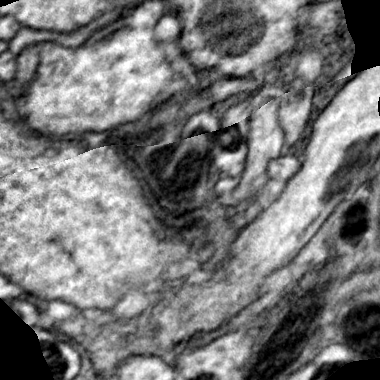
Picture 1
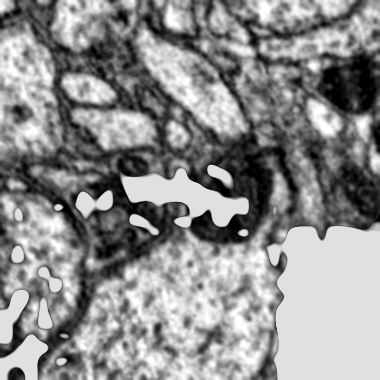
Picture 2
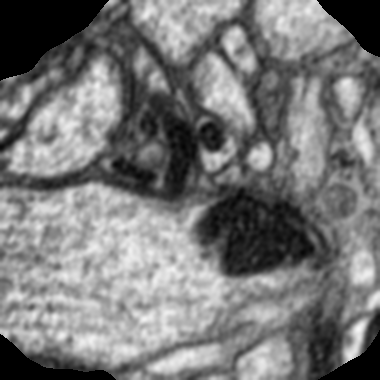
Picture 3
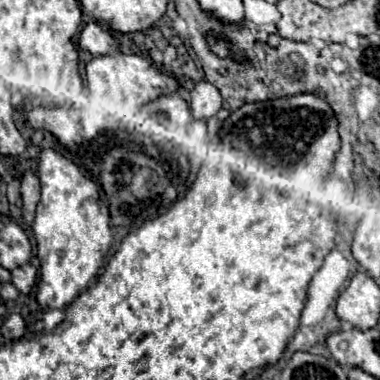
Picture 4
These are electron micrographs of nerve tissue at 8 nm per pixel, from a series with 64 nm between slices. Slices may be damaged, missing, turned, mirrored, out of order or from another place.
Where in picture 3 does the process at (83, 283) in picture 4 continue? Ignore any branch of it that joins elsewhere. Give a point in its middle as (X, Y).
(69, 130)

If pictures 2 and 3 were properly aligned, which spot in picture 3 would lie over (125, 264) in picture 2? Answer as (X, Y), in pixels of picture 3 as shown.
(126, 191)

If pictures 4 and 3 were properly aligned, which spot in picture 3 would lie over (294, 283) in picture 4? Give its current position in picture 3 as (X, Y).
(175, 334)

